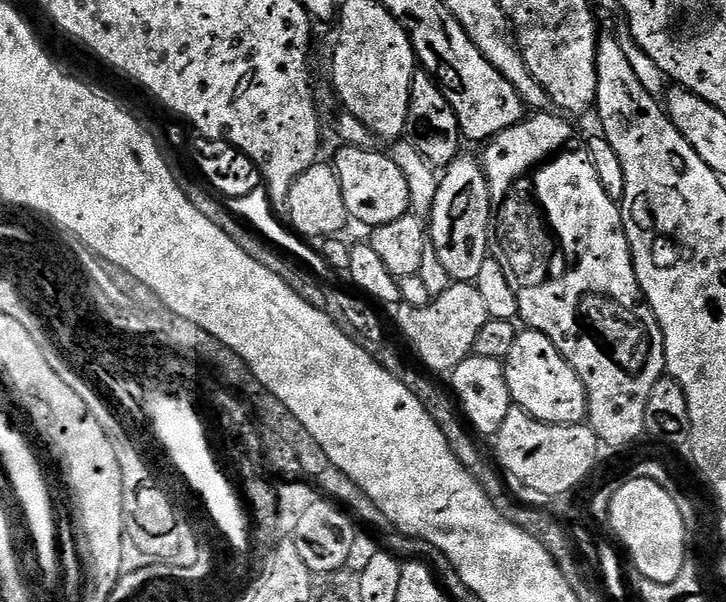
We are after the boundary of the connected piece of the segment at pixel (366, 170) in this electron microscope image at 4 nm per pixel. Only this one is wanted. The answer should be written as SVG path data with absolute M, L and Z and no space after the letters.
M371 147L344 149L334 159L336 177L342 186L342 198L346 198L346 210L353 221L365 224L368 230L386 226L386 222L398 222L398 218L409 215L410 186L406 186L406 174L398 170L391 155L372 152Z

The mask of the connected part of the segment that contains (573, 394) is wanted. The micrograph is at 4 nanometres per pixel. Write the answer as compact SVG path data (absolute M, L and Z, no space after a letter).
M531 330L517 331L514 346L503 360L506 382L517 408L529 412L535 420L547 424L583 424L588 415L588 395L578 374L566 358L546 338L546 334Z

